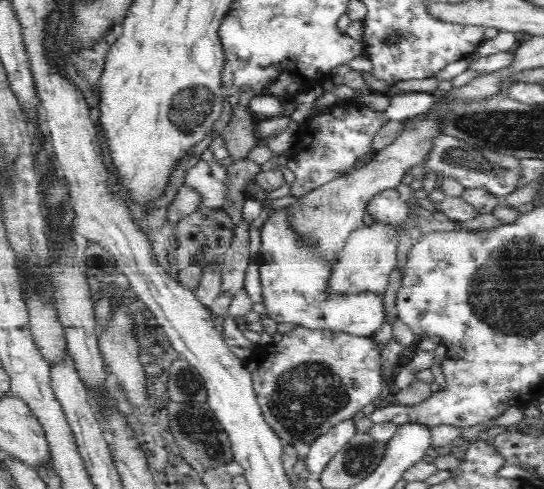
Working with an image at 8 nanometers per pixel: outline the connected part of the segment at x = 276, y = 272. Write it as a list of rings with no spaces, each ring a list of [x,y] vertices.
[[[285,211],[273,212],[264,222],[260,231],[261,248],[257,254],[263,304],[269,318],[279,324],[295,324],[310,329],[331,329],[352,336],[371,337],[385,321],[384,296],[380,292],[334,292],[332,275],[336,262],[329,261],[321,251],[321,243],[307,237],[305,233],[293,229]]]

